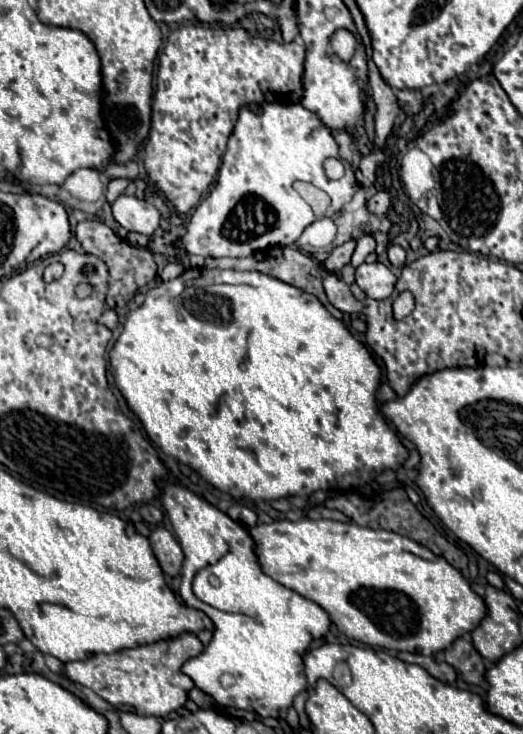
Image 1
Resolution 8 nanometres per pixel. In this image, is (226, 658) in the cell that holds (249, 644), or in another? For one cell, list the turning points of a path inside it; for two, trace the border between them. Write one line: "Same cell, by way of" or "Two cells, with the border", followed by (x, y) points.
Same cell, by way of (238, 654)

